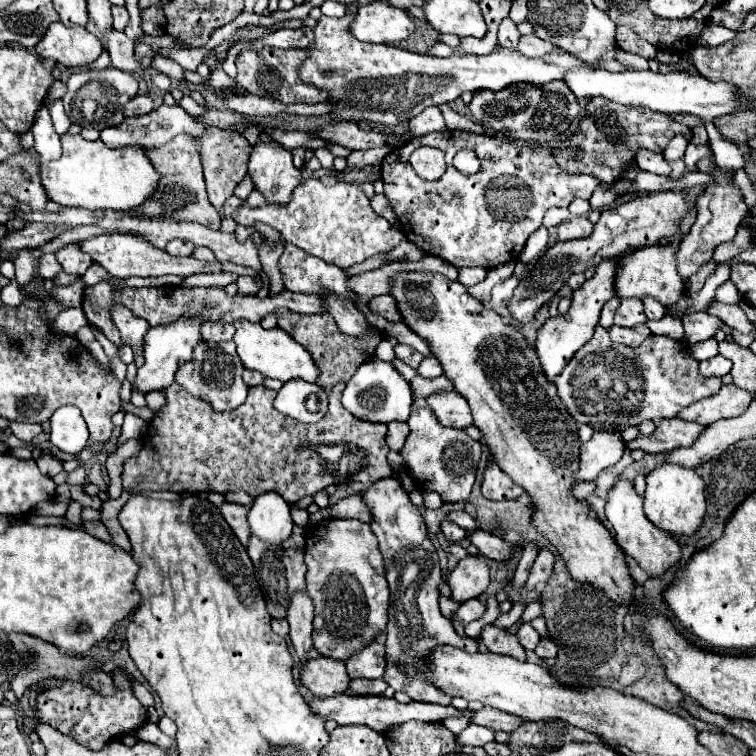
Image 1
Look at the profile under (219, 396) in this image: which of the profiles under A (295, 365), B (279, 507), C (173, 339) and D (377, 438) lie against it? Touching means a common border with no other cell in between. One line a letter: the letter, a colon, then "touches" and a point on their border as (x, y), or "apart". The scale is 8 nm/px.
A: touches (237, 353)
B: apart
C: touches (178, 365)
D: touches (207, 401)

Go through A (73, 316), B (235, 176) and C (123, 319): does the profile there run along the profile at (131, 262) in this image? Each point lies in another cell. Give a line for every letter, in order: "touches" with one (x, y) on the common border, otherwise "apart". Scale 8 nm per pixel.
A: apart
B: apart
C: apart

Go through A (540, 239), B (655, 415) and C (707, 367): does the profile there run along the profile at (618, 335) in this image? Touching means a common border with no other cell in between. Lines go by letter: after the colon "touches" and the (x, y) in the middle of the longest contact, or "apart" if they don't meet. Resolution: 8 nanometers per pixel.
A: apart
B: touches (623, 343)
C: apart

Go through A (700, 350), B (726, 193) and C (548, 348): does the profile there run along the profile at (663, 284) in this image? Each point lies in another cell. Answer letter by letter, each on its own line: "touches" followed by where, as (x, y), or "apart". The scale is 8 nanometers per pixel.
A: apart
B: touches (676, 261)
C: touches (615, 276)

